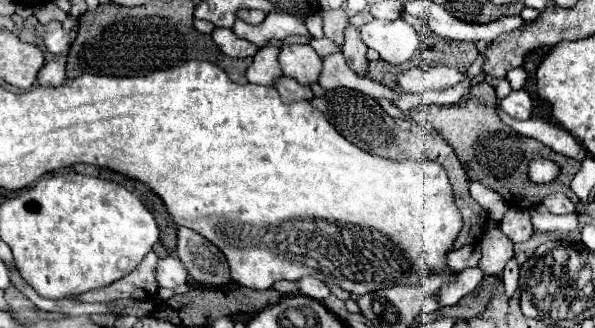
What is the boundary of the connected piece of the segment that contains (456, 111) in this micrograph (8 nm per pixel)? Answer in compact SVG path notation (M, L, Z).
M482 82L456 106L420 106L412 110L412 116L418 124L432 124L440 132L440 136L454 148L456 156L466 166L464 170L470 180L496 190L514 208L532 208L534 202L540 202L546 194L556 192L558 186L556 182L532 184L528 180L528 164L534 158L548 158L558 166L574 164L574 160L552 152L552 148L528 136L520 136L514 128L506 126L496 112L496 100L494 86Z

